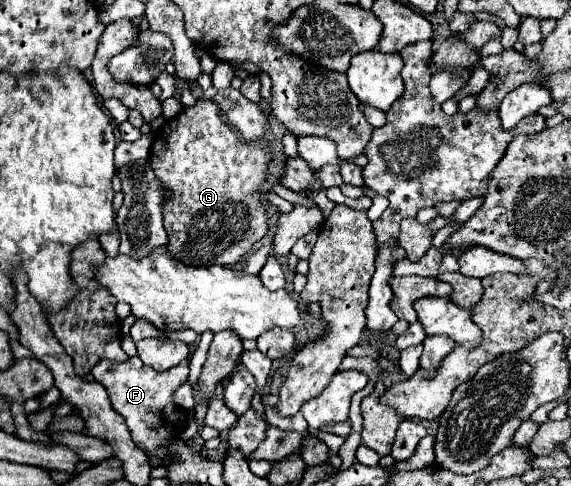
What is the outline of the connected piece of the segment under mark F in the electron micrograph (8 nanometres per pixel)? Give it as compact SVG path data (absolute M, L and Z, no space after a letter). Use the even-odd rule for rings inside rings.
M139 356L129 358L127 362L121 362L121 364L101 360L91 370L91 374L95 376L95 380L105 384L115 412L119 412L123 418L129 418L129 432L139 434L141 444L149 450L151 464L153 466L161 464L161 460L155 458L155 448L161 446L169 436L179 438L181 428L185 428L185 424L187 424L187 412L173 404L173 392L187 380L189 360L185 360L183 364L171 368L167 372L157 372L151 366L145 366L139 360Z

